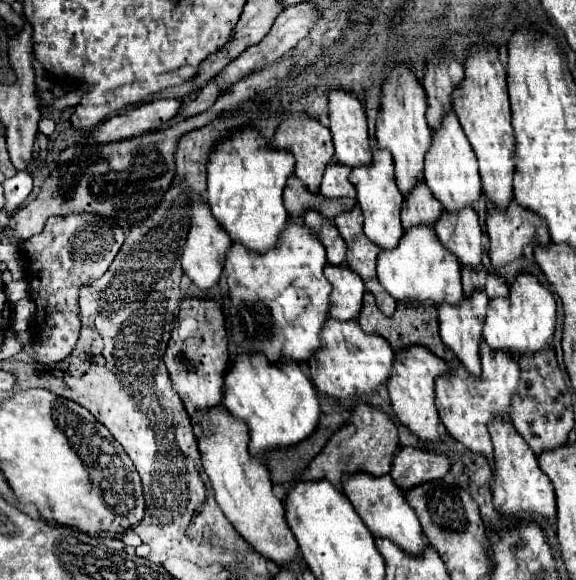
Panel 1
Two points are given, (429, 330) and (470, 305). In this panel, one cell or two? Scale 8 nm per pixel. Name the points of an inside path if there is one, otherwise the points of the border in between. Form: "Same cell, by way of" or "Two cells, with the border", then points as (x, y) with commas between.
Two cells, with the border (436, 305), (442, 343), (457, 356), (460, 363)

